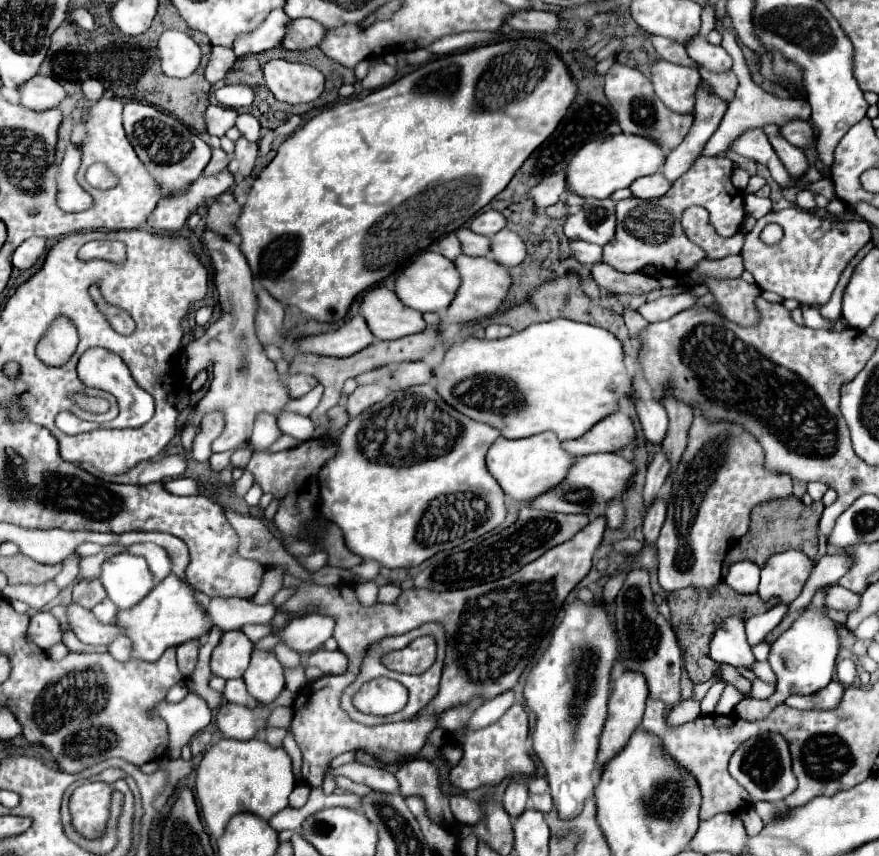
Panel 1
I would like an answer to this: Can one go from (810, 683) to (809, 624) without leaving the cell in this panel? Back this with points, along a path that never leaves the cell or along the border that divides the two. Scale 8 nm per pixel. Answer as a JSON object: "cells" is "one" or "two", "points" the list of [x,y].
{"cells":"one","points":[[813,670]]}

